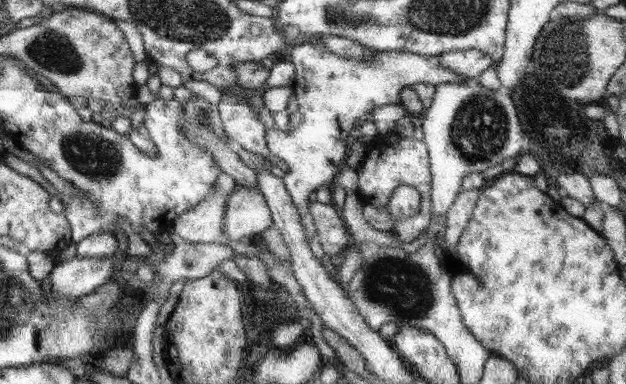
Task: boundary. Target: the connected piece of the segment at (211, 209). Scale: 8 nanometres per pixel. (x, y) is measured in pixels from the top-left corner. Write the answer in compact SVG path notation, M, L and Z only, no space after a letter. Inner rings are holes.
M221 173L216 181L216 189L200 204L195 205L192 210L182 213L178 216L176 220L169 225L169 232L177 233L180 237L183 237L186 241L190 243L220 243L222 245L227 245L232 248L238 254L245 254L247 257L257 257L260 260L266 262L268 268L275 266L274 255L269 251L266 253L258 250L254 244L249 244L248 242L240 241L230 241L223 230L223 219L225 216L225 207L227 202L227 197L234 192L234 187L236 187L236 182L230 175L226 173Z

